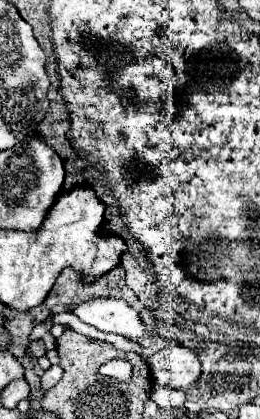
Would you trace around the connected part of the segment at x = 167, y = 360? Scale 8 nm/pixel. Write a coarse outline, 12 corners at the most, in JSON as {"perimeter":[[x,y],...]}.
{"perimeter":[[185,345],[149,357],[159,385],[187,389],[201,377],[201,357]]}

